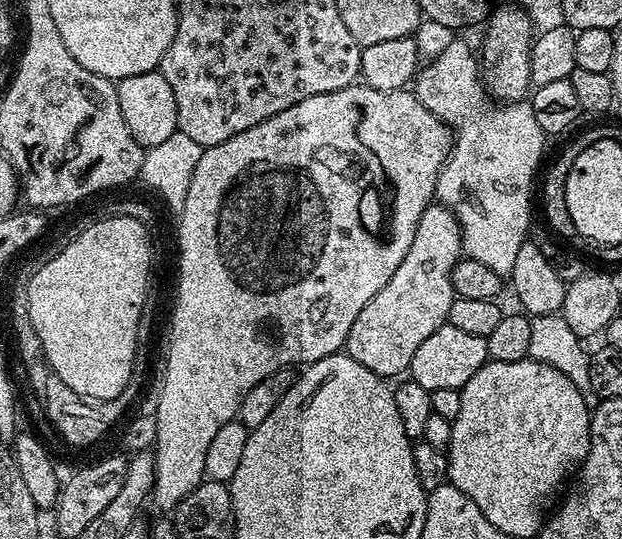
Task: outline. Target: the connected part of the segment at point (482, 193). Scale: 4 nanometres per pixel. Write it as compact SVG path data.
M462 41L453 42L449 49L441 53L441 57L432 59L422 66L421 98L425 109L429 109L438 119L454 127L451 157L439 174L435 186L435 199L454 213L455 220L459 223L459 231L463 234L466 258L481 261L481 265L489 265L493 273L507 277L513 269L517 249L529 239L527 230L531 227L531 190L534 187L536 190L537 176L540 174L539 162L543 159L543 146L549 143L549 139L543 134L541 125L537 125L537 117L533 117L530 102L511 101L506 105L482 103L479 98L485 95L485 91L481 86L480 71L476 52L475 55L471 52L470 45Z

